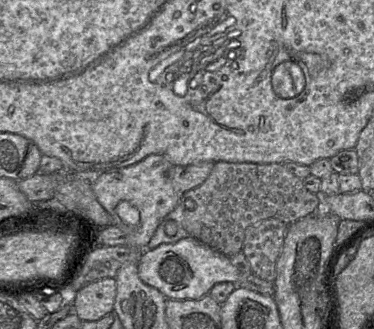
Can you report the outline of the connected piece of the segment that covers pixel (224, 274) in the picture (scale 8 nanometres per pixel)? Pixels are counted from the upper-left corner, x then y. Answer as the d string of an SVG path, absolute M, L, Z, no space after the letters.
M188 236L176 243L147 249L138 264L138 275L147 285L158 289L167 299L197 300L209 294L214 285L240 282L240 271L228 256Z

